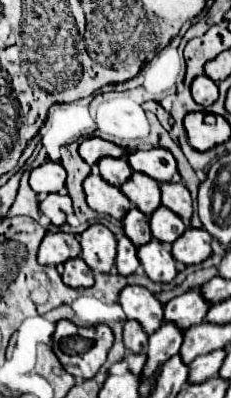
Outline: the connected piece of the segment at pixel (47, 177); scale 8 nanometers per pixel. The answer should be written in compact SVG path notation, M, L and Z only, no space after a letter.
M47 161L31 171L29 183L39 197L45 197L49 193L59 193L61 189L65 189L65 169L59 163Z

